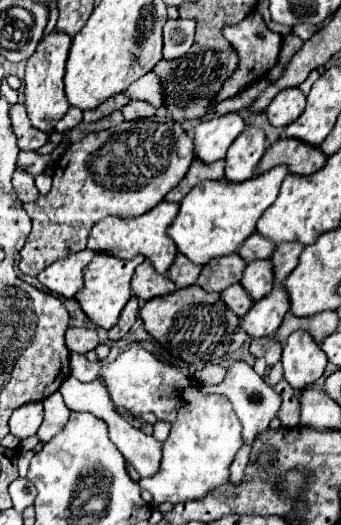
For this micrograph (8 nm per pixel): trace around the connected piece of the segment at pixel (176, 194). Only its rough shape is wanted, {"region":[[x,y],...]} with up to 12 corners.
{"region":[[195,159],[167,201],[181,201],[197,183],[223,179],[225,159],[203,163]]}

